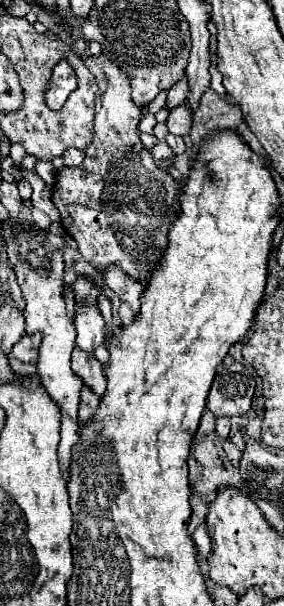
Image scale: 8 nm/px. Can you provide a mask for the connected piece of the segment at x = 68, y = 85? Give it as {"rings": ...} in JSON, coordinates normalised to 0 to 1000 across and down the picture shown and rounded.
{"rings":[[[222,97],[208,101],[187,117],[180,117],[180,130],[165,137],[165,150],[158,150],[158,170],[173,173],[173,180],[208,183],[236,160],[271,147],[271,127],[264,117],[243,111],[243,104]]]}

